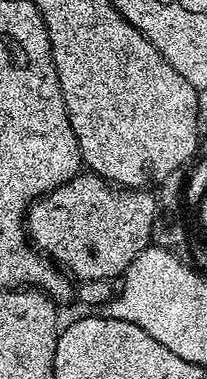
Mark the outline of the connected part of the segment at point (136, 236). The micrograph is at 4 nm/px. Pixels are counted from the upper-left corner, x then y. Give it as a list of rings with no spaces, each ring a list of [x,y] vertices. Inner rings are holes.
[[[81,173],[66,181],[58,189],[46,193],[28,209],[26,230],[29,240],[37,251],[48,256],[73,280],[119,280],[128,266],[152,243],[154,217],[158,210],[153,192],[139,187],[118,187],[100,175]]]

